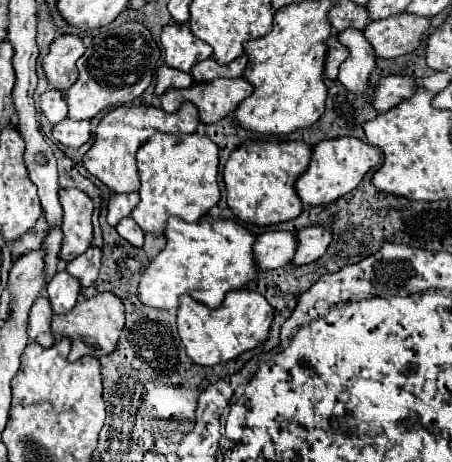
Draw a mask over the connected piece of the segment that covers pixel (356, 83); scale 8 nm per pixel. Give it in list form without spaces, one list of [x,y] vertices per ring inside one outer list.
[[[344,29],[336,33],[336,39],[348,49],[348,59],[338,69],[338,81],[352,93],[368,93],[368,77],[376,67],[376,55],[358,29]]]

